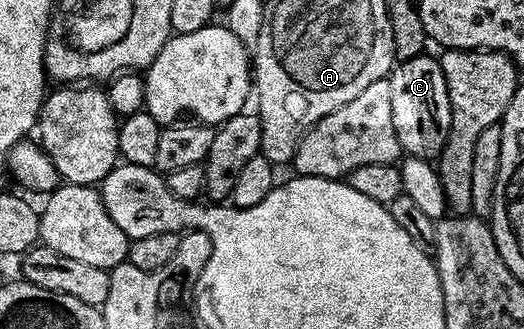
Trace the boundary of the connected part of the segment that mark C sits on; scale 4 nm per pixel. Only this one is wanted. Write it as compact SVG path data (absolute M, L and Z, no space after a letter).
M420 54L402 61L389 77L393 90L393 130L399 139L400 149L408 156L419 156L423 160L438 157L451 125L445 74L438 59L427 55Z

